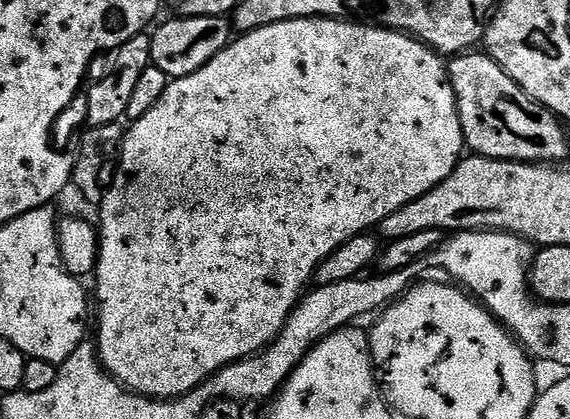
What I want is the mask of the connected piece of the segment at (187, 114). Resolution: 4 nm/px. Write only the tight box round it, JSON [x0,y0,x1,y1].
[94,18,466,400]

